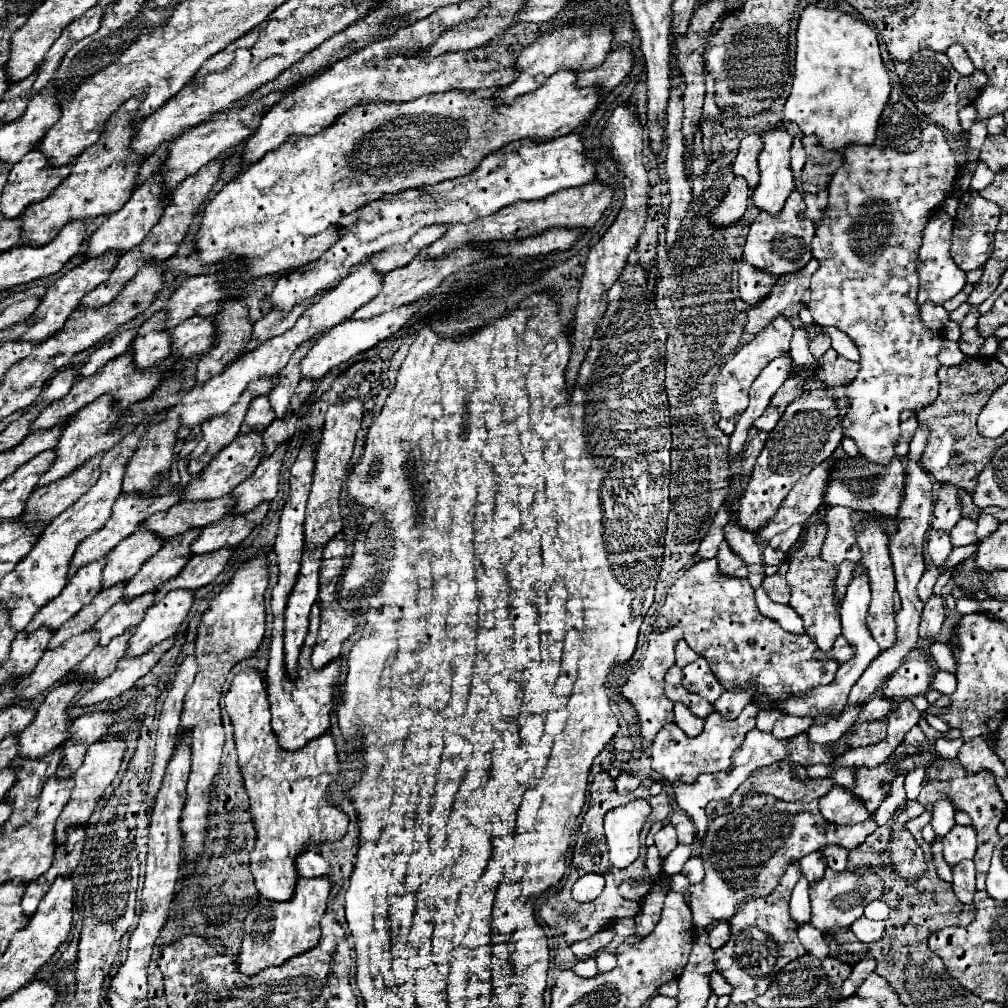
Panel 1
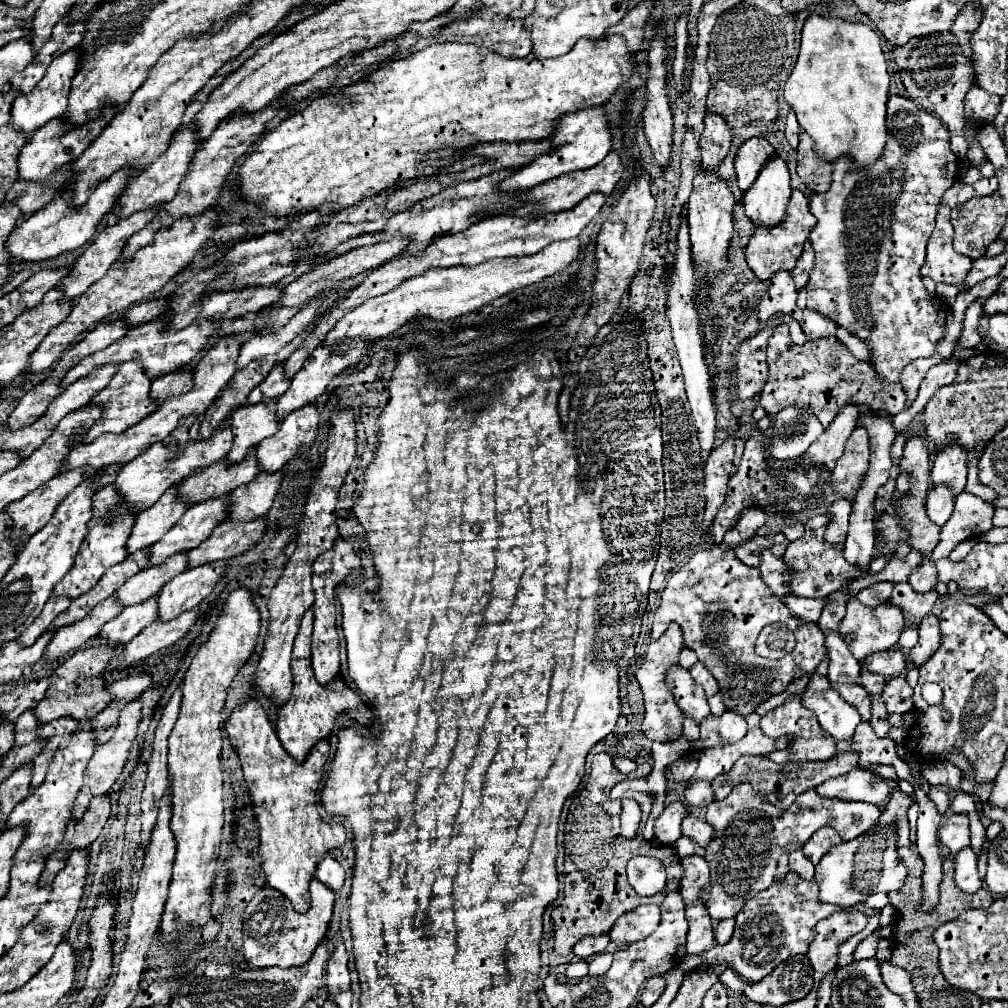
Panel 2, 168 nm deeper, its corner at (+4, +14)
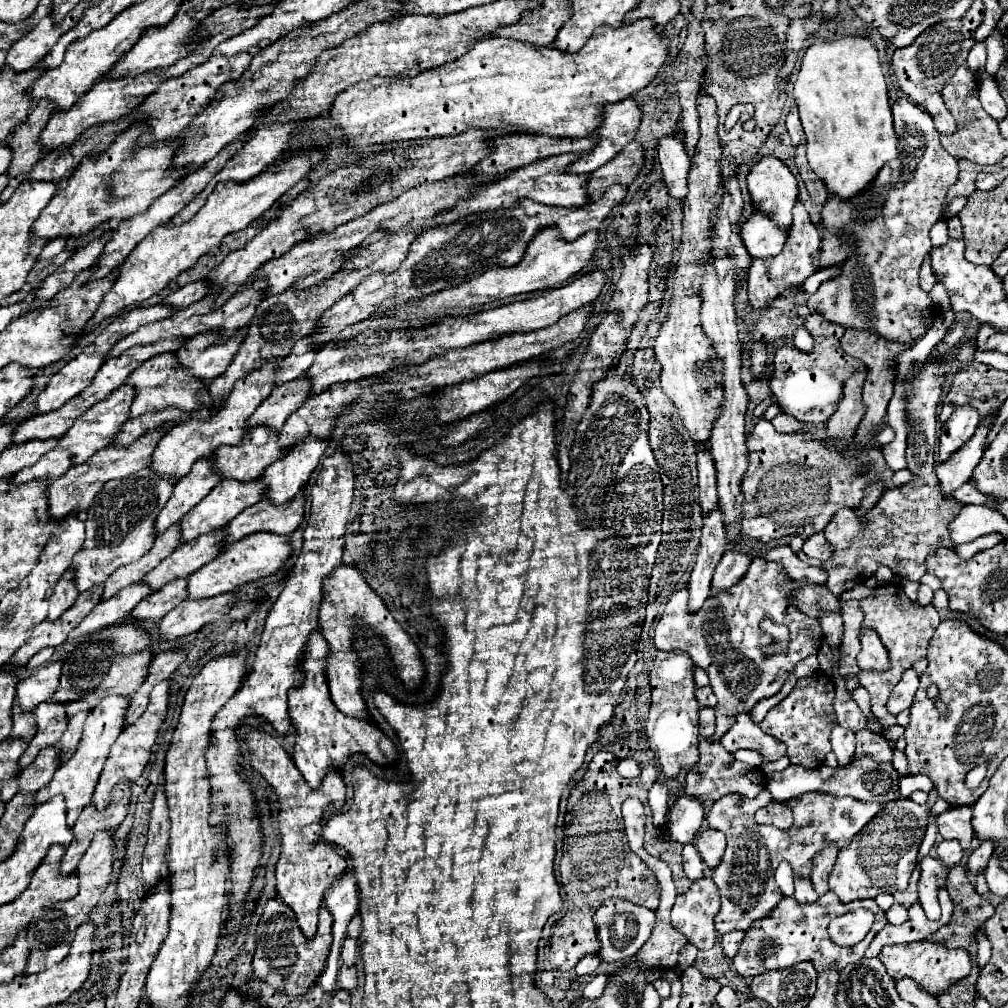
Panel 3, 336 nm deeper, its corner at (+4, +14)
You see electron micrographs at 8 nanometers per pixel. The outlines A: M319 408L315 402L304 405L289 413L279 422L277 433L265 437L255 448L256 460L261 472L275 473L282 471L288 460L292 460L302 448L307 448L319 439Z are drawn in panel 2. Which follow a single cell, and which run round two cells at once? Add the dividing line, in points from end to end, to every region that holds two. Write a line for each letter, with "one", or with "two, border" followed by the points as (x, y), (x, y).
A: one

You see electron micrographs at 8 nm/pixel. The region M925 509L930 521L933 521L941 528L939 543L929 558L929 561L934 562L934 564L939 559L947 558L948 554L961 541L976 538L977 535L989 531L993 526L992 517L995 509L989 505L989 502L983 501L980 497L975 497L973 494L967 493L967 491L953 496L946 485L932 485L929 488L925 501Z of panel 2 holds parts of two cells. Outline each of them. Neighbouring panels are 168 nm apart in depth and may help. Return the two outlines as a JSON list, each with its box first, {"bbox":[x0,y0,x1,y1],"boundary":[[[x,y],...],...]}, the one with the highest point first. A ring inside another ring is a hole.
[{"bbox":[925,485,955,527],"boundary":[[[946,485],[931,486],[927,492],[925,509],[930,521],[940,527],[952,516],[955,496]]]},{"bbox":[929,491,994,564],"boundary":[[[967,491],[955,496],[952,516],[940,527],[940,540],[929,561],[936,564],[939,559],[947,558],[961,541],[976,538],[977,535],[989,531],[993,526],[994,511],[989,502]]]}]

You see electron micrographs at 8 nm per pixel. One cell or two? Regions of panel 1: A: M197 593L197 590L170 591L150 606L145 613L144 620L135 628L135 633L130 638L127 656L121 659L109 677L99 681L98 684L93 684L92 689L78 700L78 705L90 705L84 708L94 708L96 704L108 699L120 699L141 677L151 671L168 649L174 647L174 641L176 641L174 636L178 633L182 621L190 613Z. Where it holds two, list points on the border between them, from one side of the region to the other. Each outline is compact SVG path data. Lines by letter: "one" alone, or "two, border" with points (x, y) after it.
A: two, border (173, 637), (171, 636), (154, 644), (142, 654), (127, 656)

